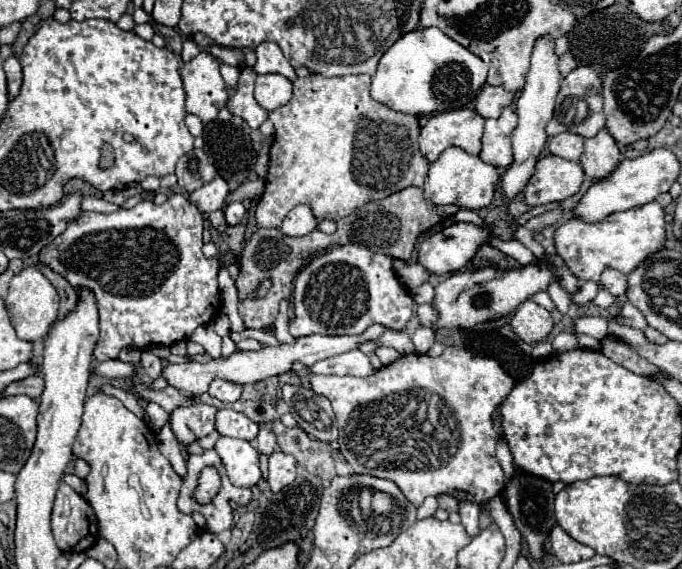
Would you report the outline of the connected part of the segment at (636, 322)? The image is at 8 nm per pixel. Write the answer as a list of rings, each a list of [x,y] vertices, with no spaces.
[[[628,301],[622,305],[620,315],[622,315],[622,323],[628,325],[628,327],[634,327],[634,329],[646,329],[648,327],[644,315],[632,303],[628,303]]]

